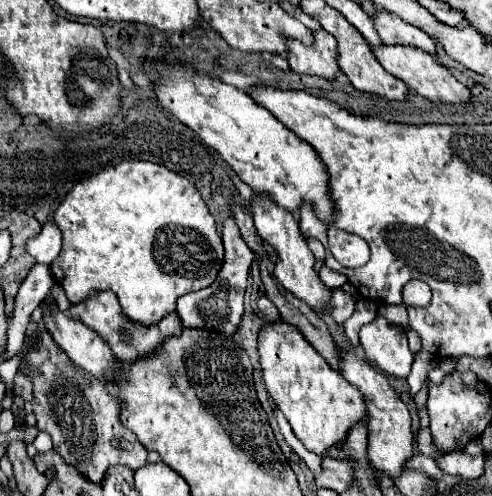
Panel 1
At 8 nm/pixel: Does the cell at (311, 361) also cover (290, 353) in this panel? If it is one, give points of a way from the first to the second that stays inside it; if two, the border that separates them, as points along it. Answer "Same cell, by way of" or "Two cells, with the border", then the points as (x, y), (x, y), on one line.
Same cell, by way of (301, 360)

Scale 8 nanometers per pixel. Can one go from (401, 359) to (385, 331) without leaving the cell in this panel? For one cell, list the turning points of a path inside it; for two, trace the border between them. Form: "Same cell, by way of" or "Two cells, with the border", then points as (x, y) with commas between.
Same cell, by way of (393, 345)

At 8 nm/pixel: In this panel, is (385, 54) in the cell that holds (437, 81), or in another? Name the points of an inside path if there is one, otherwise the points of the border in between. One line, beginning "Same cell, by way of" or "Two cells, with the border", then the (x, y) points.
Same cell, by way of (415, 68)

